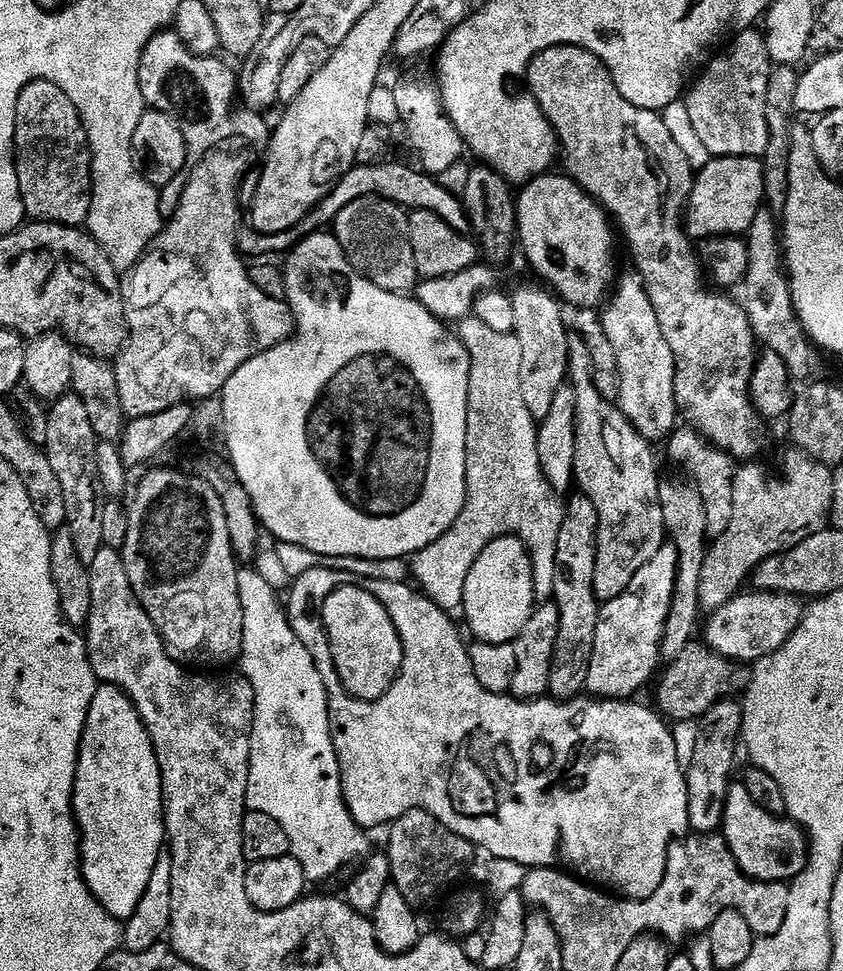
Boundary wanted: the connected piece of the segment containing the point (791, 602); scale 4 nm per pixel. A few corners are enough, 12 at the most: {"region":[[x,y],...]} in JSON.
{"region":[[785,592],[737,594],[703,625],[703,643],[755,662],[788,641],[806,611]]}

